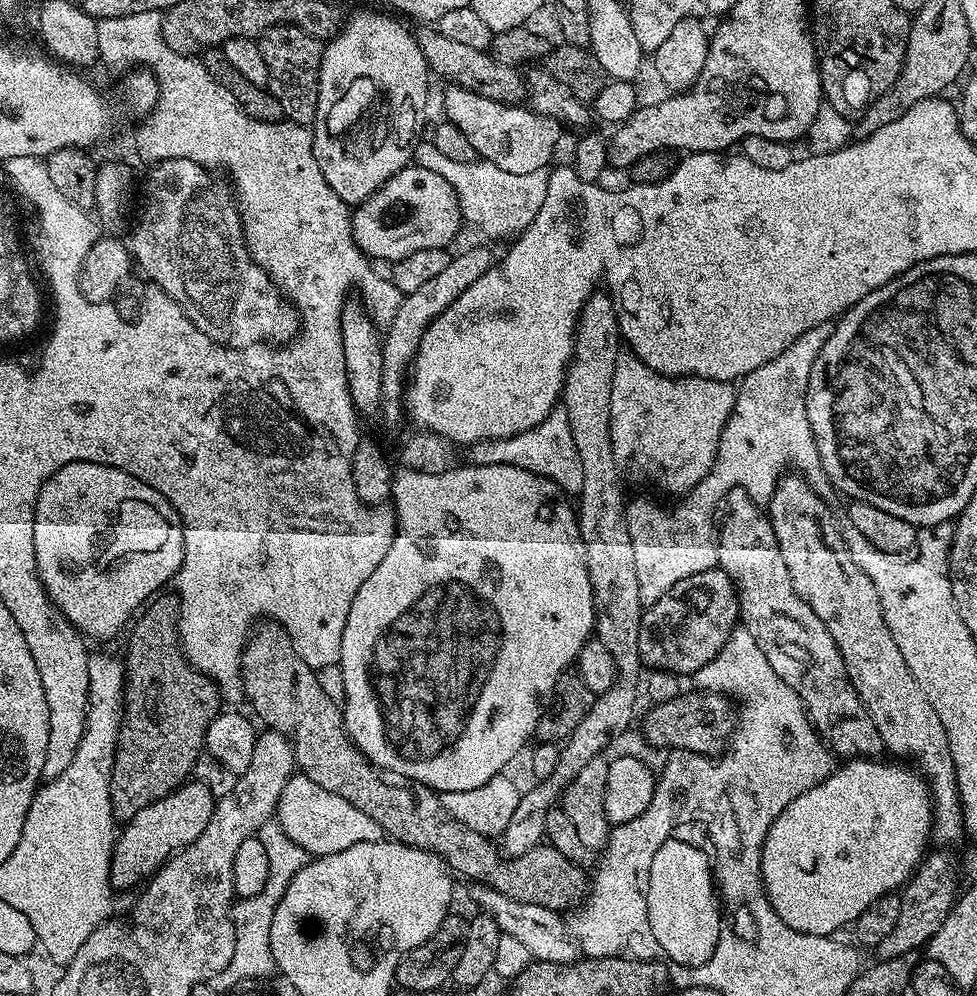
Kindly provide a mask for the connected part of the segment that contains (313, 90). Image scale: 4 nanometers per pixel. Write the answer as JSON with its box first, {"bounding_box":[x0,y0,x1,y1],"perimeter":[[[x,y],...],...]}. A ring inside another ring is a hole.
{"bounding_box":[259,24,321,125],"perimeter":[[[275,24],[259,37],[262,58],[266,58],[268,91],[278,98],[284,120],[293,124],[311,125],[316,119],[318,82],[320,81],[321,41],[289,24]]]}

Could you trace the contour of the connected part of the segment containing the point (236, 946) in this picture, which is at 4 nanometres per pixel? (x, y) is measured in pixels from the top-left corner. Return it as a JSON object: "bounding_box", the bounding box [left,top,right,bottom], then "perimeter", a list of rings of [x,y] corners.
{"bounding_box":[230,822,310,980],"perimeter":[[[278,822],[263,824],[258,835],[262,847],[266,849],[266,886],[262,886],[262,890],[258,890],[258,894],[250,898],[237,899],[230,913],[230,928],[231,931],[236,931],[236,937],[232,940],[232,964],[240,968],[240,976],[244,980],[252,980],[255,976],[268,976],[277,971],[274,954],[270,950],[270,922],[274,922],[274,910],[278,910],[278,902],[282,902],[286,886],[290,886],[294,874],[306,867],[310,859],[308,852],[302,850],[302,846],[298,846],[298,842],[294,842]]]}

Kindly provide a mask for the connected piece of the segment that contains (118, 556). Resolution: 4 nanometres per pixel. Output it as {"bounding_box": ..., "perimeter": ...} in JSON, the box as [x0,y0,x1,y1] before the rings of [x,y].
{"bounding_box":[32,462,184,640],"perimeter":[[[70,462],[45,482],[36,495],[32,533],[36,569],[46,594],[77,632],[96,640],[123,633],[160,587],[175,577],[184,557],[184,527],[170,501],[146,482],[98,462]]]}

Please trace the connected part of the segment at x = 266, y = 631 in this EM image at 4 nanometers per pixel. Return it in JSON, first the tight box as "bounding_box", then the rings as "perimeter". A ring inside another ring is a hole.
{"bounding_box":[240,623,585,913],"perimeter":[[[261,623],[249,635],[240,659],[243,695],[252,703],[255,719],[260,719],[265,729],[280,732],[291,740],[296,767],[310,778],[310,782],[318,782],[322,790],[330,790],[330,794],[346,798],[350,806],[358,806],[362,814],[374,818],[374,822],[378,822],[378,826],[382,826],[384,833],[396,843],[433,852],[446,861],[453,873],[461,872],[476,880],[472,882],[483,882],[518,902],[530,902],[563,913],[564,908],[571,909],[585,899],[585,869],[570,862],[566,854],[558,854],[551,843],[541,842],[537,848],[526,850],[521,856],[502,858],[501,849],[497,845],[495,848],[489,837],[455,820],[446,810],[443,799],[432,789],[407,780],[396,771],[385,772],[368,761],[352,745],[344,729],[341,705],[328,697],[327,690],[316,676],[319,675],[297,654],[294,642],[281,624]]]}

